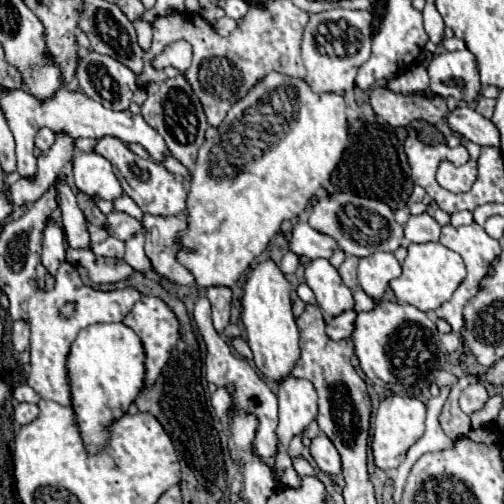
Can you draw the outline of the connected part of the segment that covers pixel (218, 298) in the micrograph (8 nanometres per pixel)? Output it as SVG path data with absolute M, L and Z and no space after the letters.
M208 288L206 298L212 304L212 320L218 334L224 332L224 328L230 322L230 304L232 304L232 292L230 288Z

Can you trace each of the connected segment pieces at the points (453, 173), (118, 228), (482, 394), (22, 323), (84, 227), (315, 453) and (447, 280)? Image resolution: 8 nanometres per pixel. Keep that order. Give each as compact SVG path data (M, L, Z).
M442 160L438 166L436 180L442 188L450 192L456 192L456 194L468 192L476 180L476 162L468 160L462 166L454 166L450 160Z
M112 212L112 214L108 214L106 230L108 230L110 236L114 236L114 238L118 238L122 242L130 240L140 228L142 228L142 224L136 218L124 214L124 212Z
M476 382L476 384L470 384L468 388L464 388L464 392L460 396L460 408L462 408L462 412L466 412L470 416L470 414L482 410L486 400L488 400L488 392L486 392L484 384Z
M16 320L12 326L12 344L16 352L22 352L28 348L28 340L30 340L30 326L26 320Z
M60 208L60 210L62 210L62 226L68 246L90 250L90 232L82 210L80 208Z
M320 434L320 436L312 438L312 442L310 442L310 454L316 460L320 470L324 470L328 474L340 474L340 456L338 456L338 450L334 448L334 444L330 442L330 438L326 434Z
M440 242L408 244L408 256L402 262L402 274L390 280L390 288L394 290L398 302L412 304L418 310L428 312L428 310L436 310L440 304L450 300L452 292L460 286L460 280L464 280L464 276L466 276L466 268L462 256L442 246Z

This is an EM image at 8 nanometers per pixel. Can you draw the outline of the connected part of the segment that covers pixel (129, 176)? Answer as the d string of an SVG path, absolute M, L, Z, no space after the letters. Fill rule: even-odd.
M104 136L94 144L94 152L104 156L120 180L124 192L146 212L146 214L156 214L156 216L174 216L174 214L184 214L184 200L186 200L186 188L160 164L154 160L146 160L136 156L128 146L112 136Z

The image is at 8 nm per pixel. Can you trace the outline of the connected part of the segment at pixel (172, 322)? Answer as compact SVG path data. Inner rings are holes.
M142 296L132 312L126 316L124 320L126 326L130 326L142 340L144 350L146 350L146 386L152 384L152 380L156 380L156 376L160 374L160 368L164 368L164 364L168 362L168 356L172 352L172 348L178 342L178 320L174 316L174 312L160 300L154 296Z

